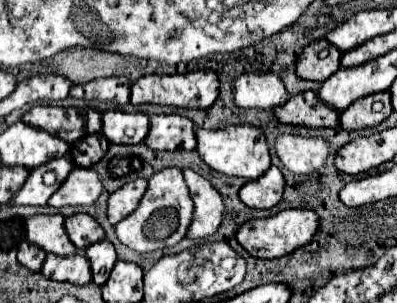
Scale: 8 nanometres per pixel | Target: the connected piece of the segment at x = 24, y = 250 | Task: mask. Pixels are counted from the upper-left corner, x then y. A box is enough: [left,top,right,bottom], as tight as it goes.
[17,242,45,272]

